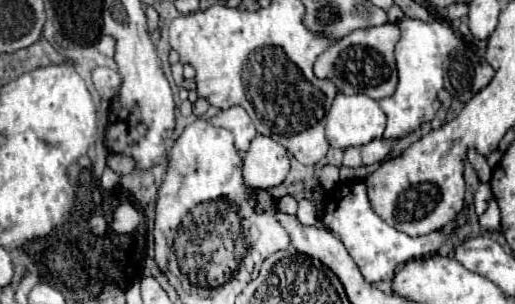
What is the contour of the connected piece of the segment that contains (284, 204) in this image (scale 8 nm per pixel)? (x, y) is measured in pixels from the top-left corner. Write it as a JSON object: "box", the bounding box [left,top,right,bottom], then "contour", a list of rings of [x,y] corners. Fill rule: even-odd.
{"box":[277,195,298,215],"contour":[[[286,195],[282,197],[277,203],[277,208],[282,213],[288,213],[289,215],[296,215],[298,202],[292,195]]]}

